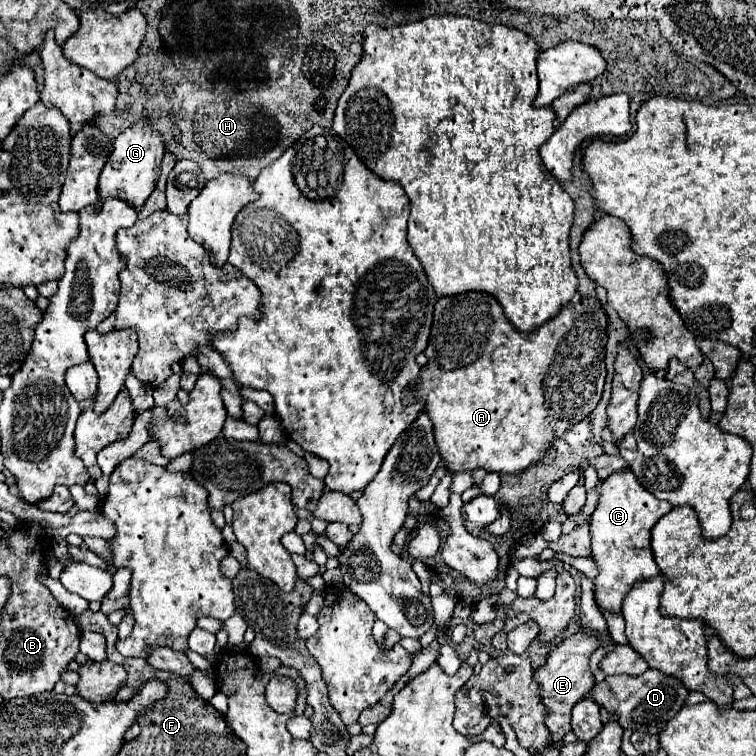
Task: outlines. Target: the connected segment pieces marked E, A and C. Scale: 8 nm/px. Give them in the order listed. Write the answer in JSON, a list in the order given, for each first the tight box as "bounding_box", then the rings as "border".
[{"bounding_box":[535,630,601,742],"border":[[[579,630],[579,632],[571,634],[569,638],[565,638],[559,646],[555,646],[549,652],[549,658],[547,658],[545,666],[535,672],[535,678],[541,684],[543,702],[545,702],[545,706],[549,706],[549,716],[547,716],[545,724],[553,730],[553,742],[561,740],[571,730],[571,724],[569,724],[571,708],[581,698],[585,698],[585,694],[595,684],[595,678],[593,678],[591,668],[589,668],[589,658],[591,658],[591,654],[599,646],[601,646],[601,642],[597,638],[597,632],[593,632],[593,630]]]},{"bounding_box":[407,292,607,474],"border":[[[461,292],[455,296],[441,296],[435,304],[431,338],[425,348],[425,356],[429,358],[429,362],[427,362],[427,366],[421,368],[421,374],[419,374],[421,380],[417,380],[411,390],[407,390],[409,402],[417,402],[417,400],[425,402],[425,410],[429,412],[429,418],[435,422],[433,428],[435,428],[435,436],[437,436],[437,448],[439,448],[443,460],[447,462],[449,472],[487,468],[489,472],[515,474],[515,472],[525,470],[531,464],[539,462],[543,458],[545,450],[549,448],[549,444],[553,442],[553,438],[563,436],[571,426],[575,426],[577,422],[581,422],[585,416],[589,416],[593,412],[593,408],[601,400],[601,392],[603,392],[603,384],[605,384],[605,372],[607,372],[605,370],[605,344],[607,344],[607,314],[603,312],[603,306],[599,304],[599,300],[593,296],[577,294],[567,306],[563,306],[559,310],[557,316],[553,316],[551,320],[547,320],[545,324],[541,324],[539,328],[535,328],[531,332],[519,332],[505,316],[497,298],[487,292]]]},{"bounding_box":[591,468,673,612],"border":[[[629,468],[611,474],[607,480],[599,484],[597,490],[599,490],[599,502],[591,516],[591,538],[593,538],[591,556],[599,566],[599,574],[593,582],[595,600],[601,608],[619,612],[621,600],[633,588],[635,582],[659,574],[659,566],[651,550],[651,528],[673,506],[669,506],[669,502],[659,500],[649,490],[645,490]]]}]

